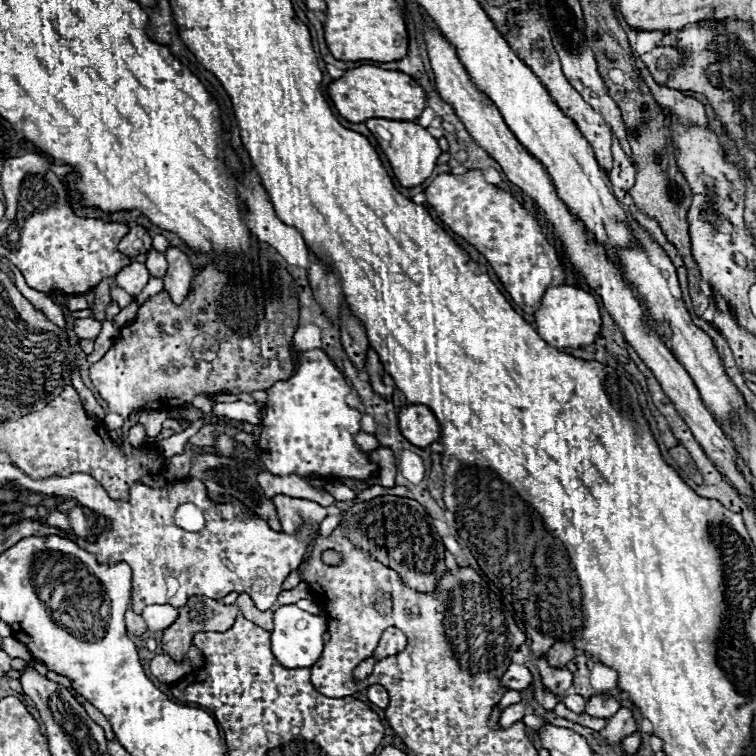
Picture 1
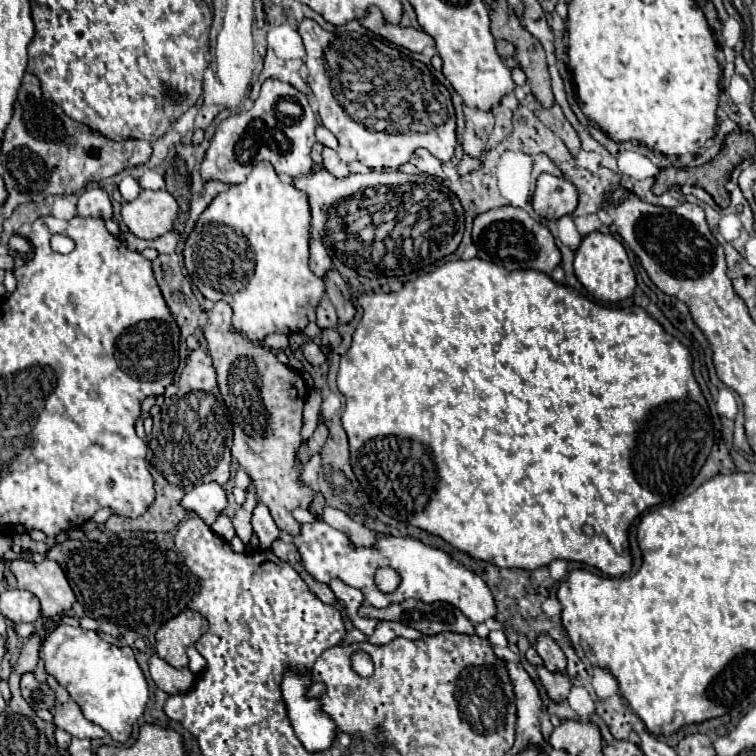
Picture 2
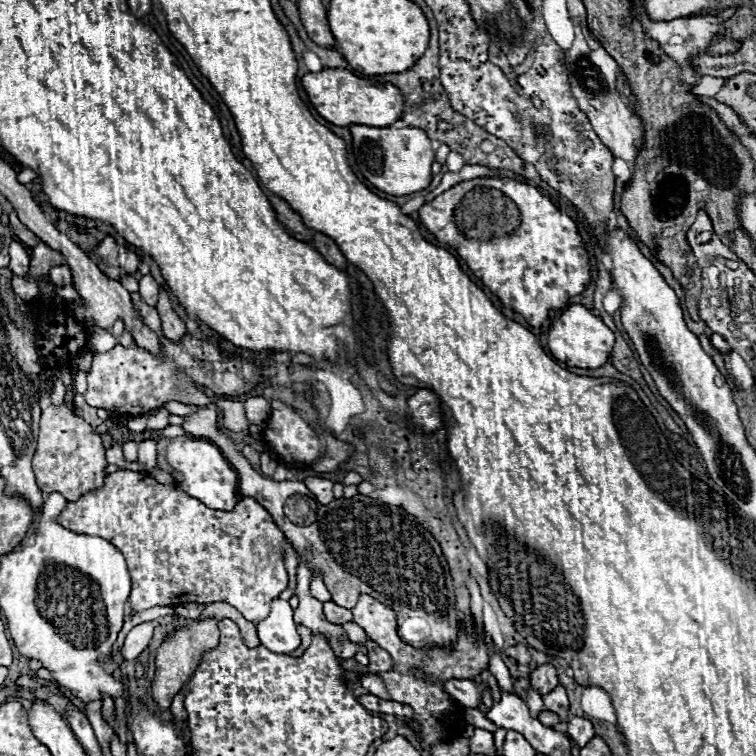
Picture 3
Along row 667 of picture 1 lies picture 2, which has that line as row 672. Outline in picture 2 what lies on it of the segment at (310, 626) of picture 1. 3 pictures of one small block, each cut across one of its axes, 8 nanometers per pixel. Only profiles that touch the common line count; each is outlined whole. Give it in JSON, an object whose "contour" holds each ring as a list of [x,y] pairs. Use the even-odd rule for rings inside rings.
{"contour":[[[292,666],[284,670],[280,690],[282,690],[282,698],[284,698],[284,704],[286,704],[288,718],[290,718],[290,724],[294,728],[294,734],[298,736],[298,740],[302,742],[302,746],[308,752],[324,752],[324,750],[330,750],[332,746],[336,746],[340,730],[338,730],[336,722],[330,718],[330,714],[326,714],[322,710],[322,700],[320,698],[310,698],[306,694],[310,686],[312,686],[312,674],[310,674],[310,670],[304,668],[304,670],[298,672]]]}

